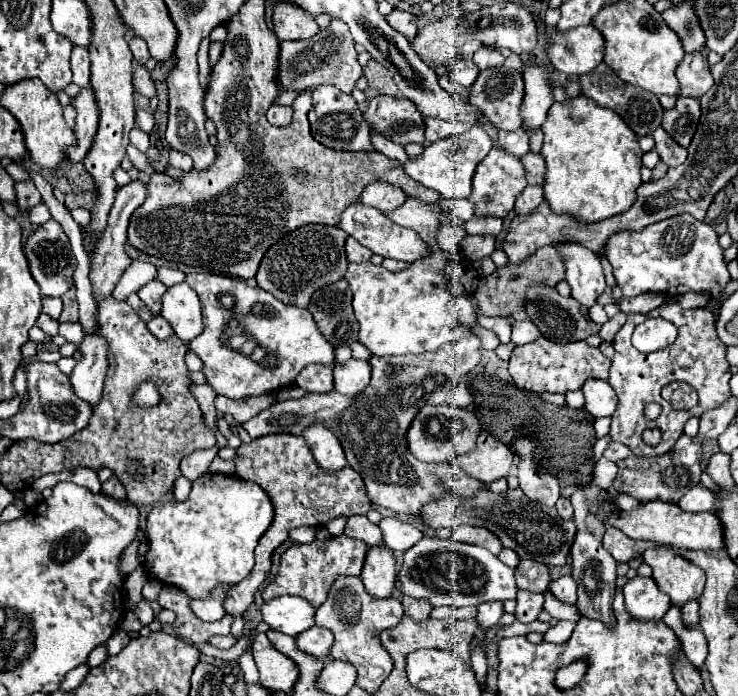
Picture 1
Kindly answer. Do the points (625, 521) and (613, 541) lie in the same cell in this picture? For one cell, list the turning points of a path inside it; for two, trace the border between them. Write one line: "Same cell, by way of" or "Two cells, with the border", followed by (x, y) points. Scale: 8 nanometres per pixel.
Two cells, with the border (606, 523), (615, 526), (615, 528), (621, 530), (622, 533), (625, 533), (633, 540), (649, 541), (658, 545)

